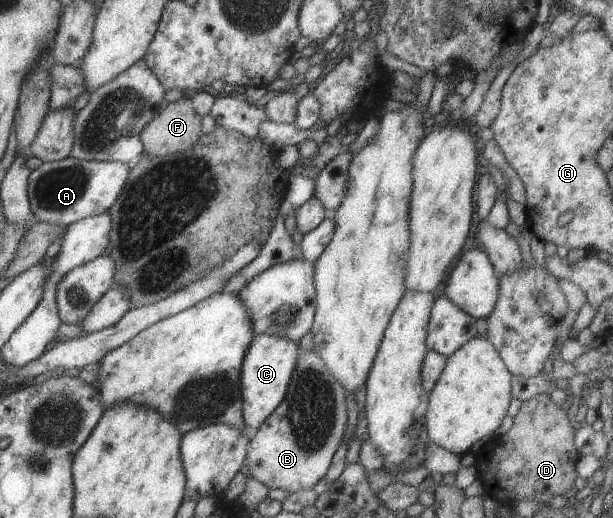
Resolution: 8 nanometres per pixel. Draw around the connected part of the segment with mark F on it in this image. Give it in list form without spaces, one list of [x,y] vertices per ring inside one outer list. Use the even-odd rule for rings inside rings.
[[[189,94],[174,103],[167,103],[140,133],[144,152],[149,157],[163,157],[193,147],[200,137],[200,122]]]

